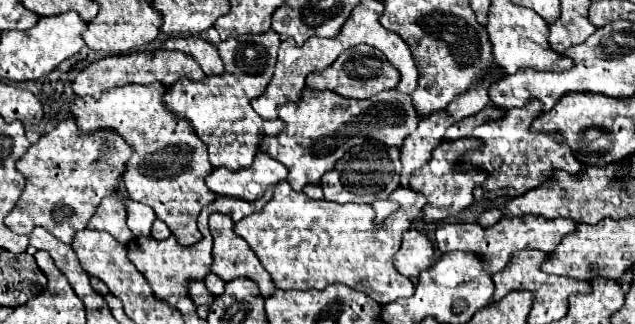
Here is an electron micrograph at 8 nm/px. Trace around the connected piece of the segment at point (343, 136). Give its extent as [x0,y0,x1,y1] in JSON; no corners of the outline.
[261,88,419,190]

